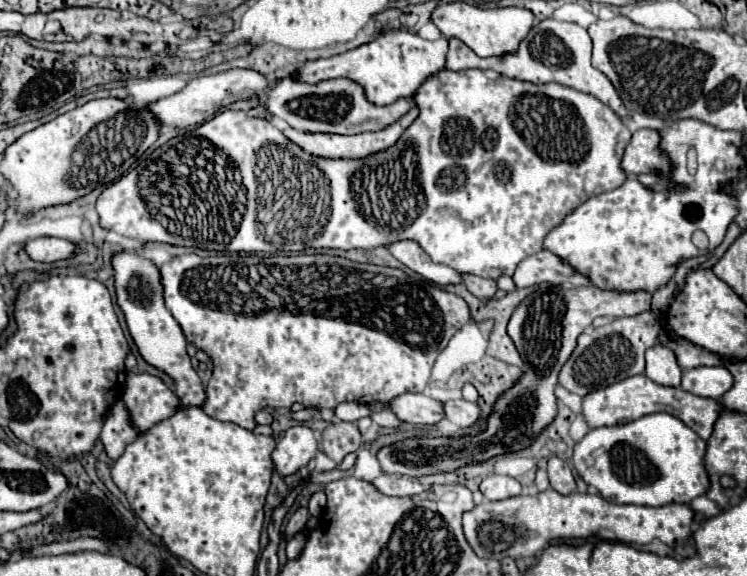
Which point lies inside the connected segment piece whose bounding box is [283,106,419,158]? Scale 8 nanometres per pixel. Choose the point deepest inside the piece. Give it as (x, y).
(327, 145)

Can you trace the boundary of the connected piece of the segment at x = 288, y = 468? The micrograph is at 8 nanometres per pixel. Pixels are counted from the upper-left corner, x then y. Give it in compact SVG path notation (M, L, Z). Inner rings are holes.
M293 426L277 442L271 458L275 464L275 472L285 478L307 466L307 462L315 458L315 454L317 442L313 438L313 430L307 426Z

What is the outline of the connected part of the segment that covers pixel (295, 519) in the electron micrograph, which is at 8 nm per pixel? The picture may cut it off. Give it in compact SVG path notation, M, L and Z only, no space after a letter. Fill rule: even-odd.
M303 506L297 508L297 510L293 512L293 516L289 518L289 524L287 524L287 530L285 530L287 538L291 538L291 536L295 536L297 532L301 532L301 530L305 528L307 520L309 520L309 510L303 508Z

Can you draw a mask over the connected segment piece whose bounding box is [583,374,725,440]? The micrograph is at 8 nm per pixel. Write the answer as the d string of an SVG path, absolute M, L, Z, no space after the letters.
M631 376L625 378L623 382L611 384L607 388L595 390L591 394L587 394L583 398L583 416L589 424L589 428L599 428L599 426L615 426L615 424L627 424L633 422L641 416L653 414L653 412L667 412L677 416L681 422L685 422L691 430L695 430L703 440L709 440L709 436L713 434L713 426L717 422L717 418L725 412L725 406L719 404L713 398L703 398L703 396L695 396L689 394L681 388L667 388L667 386L659 386L653 380L643 378L641 376Z

